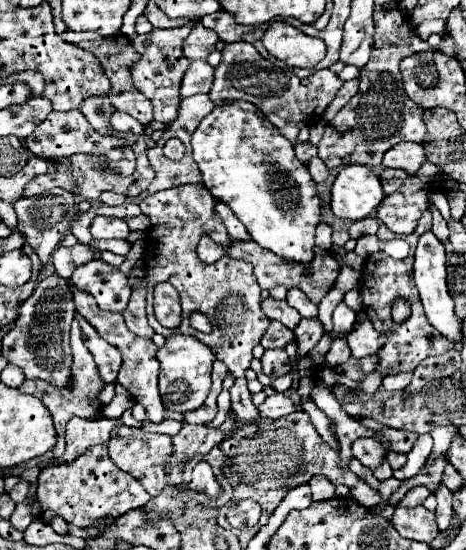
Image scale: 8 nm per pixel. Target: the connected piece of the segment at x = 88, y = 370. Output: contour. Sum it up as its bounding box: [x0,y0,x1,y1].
[20,319,104,457]

